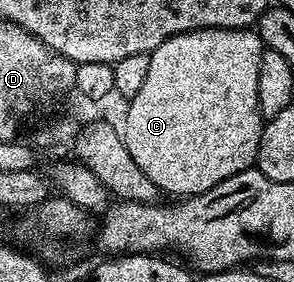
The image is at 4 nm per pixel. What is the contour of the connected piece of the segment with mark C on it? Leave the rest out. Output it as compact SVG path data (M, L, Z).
M211 27L170 37L150 53L150 69L146 73L146 81L143 82L142 89L138 89L138 93L134 93L134 97L128 100L129 112L126 113L126 129L123 136L126 149L130 149L130 157L134 157L134 165L138 165L138 169L142 169L142 173L146 173L146 177L150 177L150 181L154 181L154 185L159 187L165 196L201 195L214 189L214 185L226 181L226 177L234 177L234 173L242 173L255 164L262 129L266 122L258 105L258 65L262 61L265 49L264 42L255 30Z

